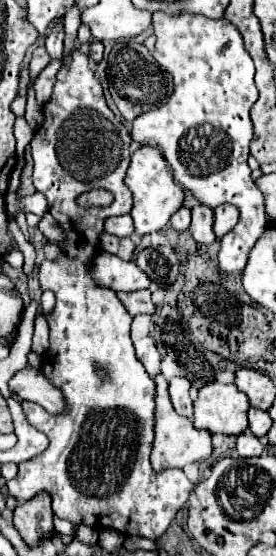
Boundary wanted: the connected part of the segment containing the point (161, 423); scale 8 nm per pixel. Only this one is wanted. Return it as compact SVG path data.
M157 374L155 378L155 440L153 440L153 450L151 450L151 464L155 472L161 472L165 468L183 468L185 464L205 460L211 456L213 446L211 446L211 434L207 430L197 430L189 418L183 418L175 412L169 400L167 392L167 380L163 374Z

